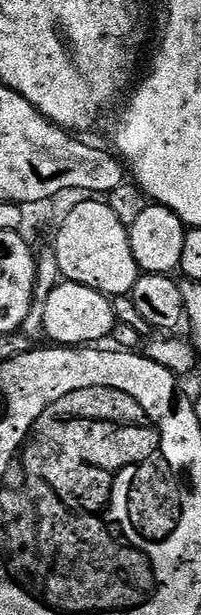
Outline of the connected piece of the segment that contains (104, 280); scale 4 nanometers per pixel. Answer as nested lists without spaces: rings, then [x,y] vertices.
[[[94,201],[78,205],[59,225],[55,234],[58,269],[67,282],[86,285],[109,297],[127,296],[134,289],[142,272],[130,249],[128,227],[114,215],[114,210],[108,205],[96,204]]]

